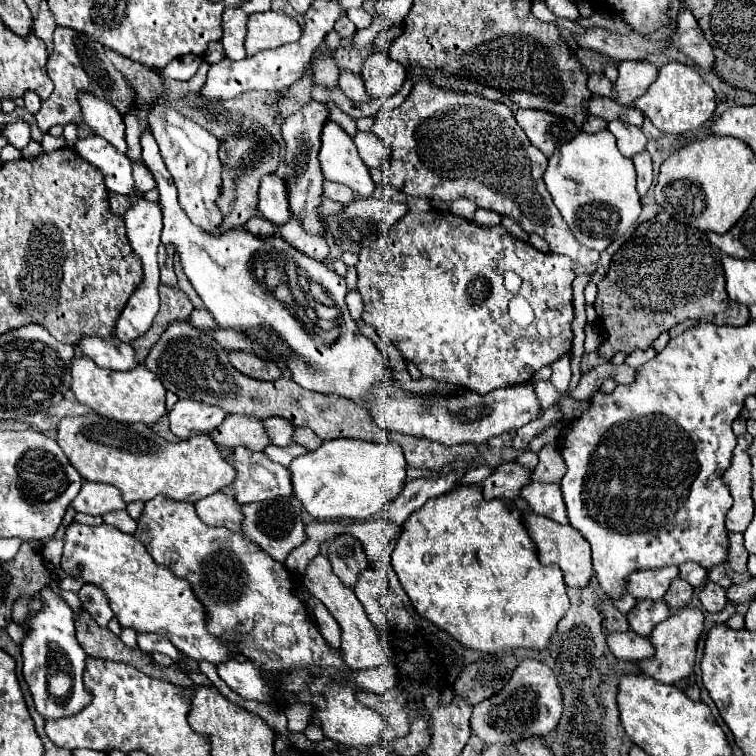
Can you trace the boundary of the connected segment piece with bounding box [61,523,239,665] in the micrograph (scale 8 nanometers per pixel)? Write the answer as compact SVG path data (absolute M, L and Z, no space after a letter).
M71 523L65 531L61 569L69 577L101 587L121 629L133 629L135 633L159 633L173 641L183 655L195 661L205 659L217 665L229 657L239 657L235 647L223 645L223 641L207 633L207 615L193 595L191 585L157 565L133 535L121 533L105 523L99 527Z

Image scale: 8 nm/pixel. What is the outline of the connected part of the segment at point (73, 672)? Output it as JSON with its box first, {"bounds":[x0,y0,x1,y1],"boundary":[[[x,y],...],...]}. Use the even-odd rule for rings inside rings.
{"bounds":[11,587,89,719],"boundary":[[[43,587],[31,595],[23,595],[13,605],[11,619],[25,627],[27,637],[21,643],[23,649],[23,677],[31,689],[37,711],[43,719],[71,717],[79,713],[89,703],[89,693],[83,687],[85,671],[85,651],[75,639],[75,621],[73,611],[67,601],[61,597],[61,587]],[[31,603],[41,603],[39,611],[31,611]]]}

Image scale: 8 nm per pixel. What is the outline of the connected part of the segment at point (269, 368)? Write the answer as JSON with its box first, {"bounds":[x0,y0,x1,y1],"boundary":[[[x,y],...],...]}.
{"bounds":[231,351,283,381],"boundary":[[[231,351],[231,365],[235,365],[235,369],[239,369],[241,373],[253,377],[253,379],[263,379],[263,381],[277,381],[283,371],[281,367],[277,367],[275,361],[257,357],[253,353],[245,353],[245,351]]]}

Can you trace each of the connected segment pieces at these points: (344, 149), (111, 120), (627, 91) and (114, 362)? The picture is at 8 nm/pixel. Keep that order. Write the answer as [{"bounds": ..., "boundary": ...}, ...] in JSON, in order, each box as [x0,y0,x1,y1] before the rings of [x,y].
[{"bounds":[319,121,373,197],"boundary":[[[333,121],[323,125],[319,161],[325,179],[343,183],[361,197],[369,197],[373,193],[369,167],[361,161],[353,139]]]},{"bounds":[79,91,125,153],"boundary":[[[79,91],[79,105],[83,113],[83,123],[93,135],[107,139],[117,151],[125,153],[125,121],[119,109],[111,105],[107,99],[95,97],[93,93]]]},{"bounds":[615,60,659,105],"boundary":[[[640,60],[623,61],[617,69],[619,77],[615,81],[615,101],[621,105],[629,105],[629,101],[641,97],[659,73],[655,65]]]},{"bounds":[77,337,139,371],"boundary":[[[83,337],[77,347],[103,369],[131,371],[139,365],[135,349],[131,349],[127,343],[117,341],[115,337]]]}]

